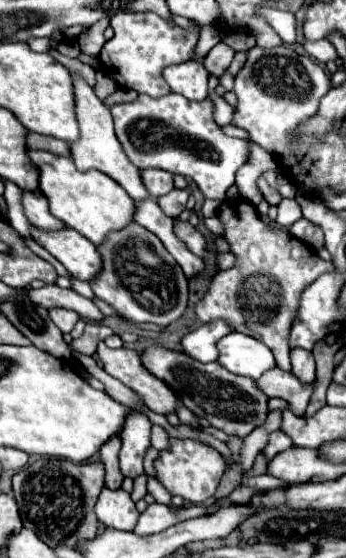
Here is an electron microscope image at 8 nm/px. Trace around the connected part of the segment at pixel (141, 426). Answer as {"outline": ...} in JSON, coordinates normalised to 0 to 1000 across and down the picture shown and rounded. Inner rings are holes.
{"outline":[[[379,733],[350,772],[355,801],[344,812],[350,848],[361,855],[390,858],[413,851],[413,815],[431,801],[431,776],[436,776],[436,754],[425,751],[425,744],[402,733]]]}

